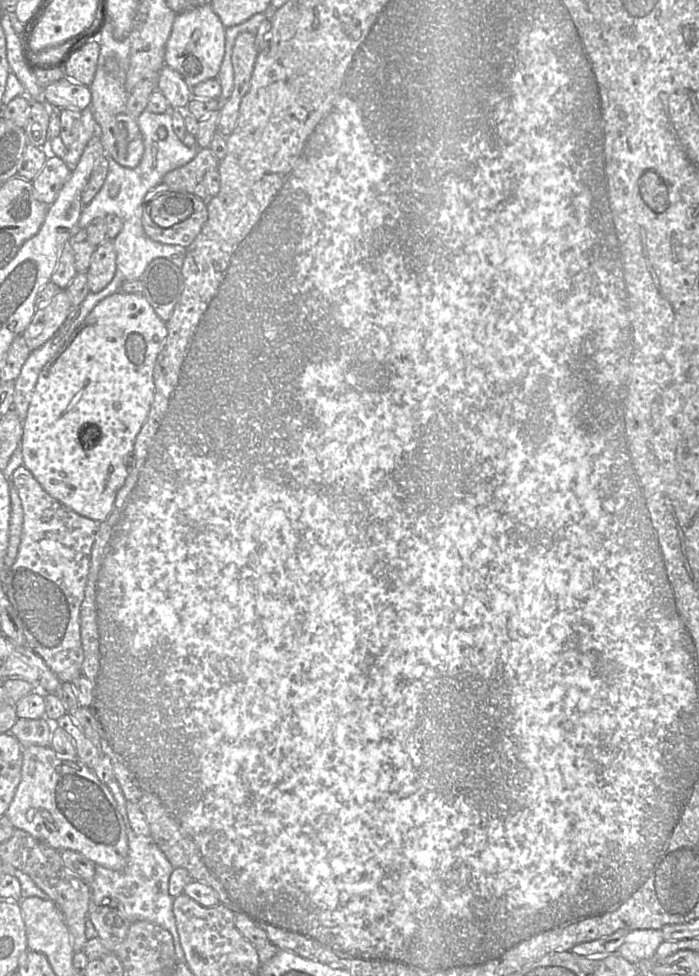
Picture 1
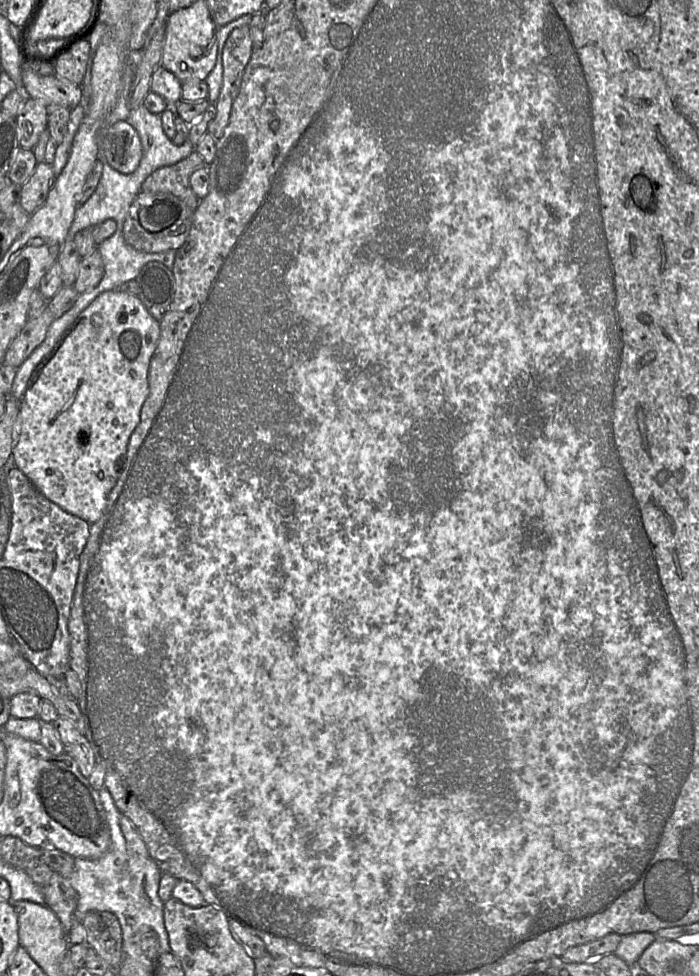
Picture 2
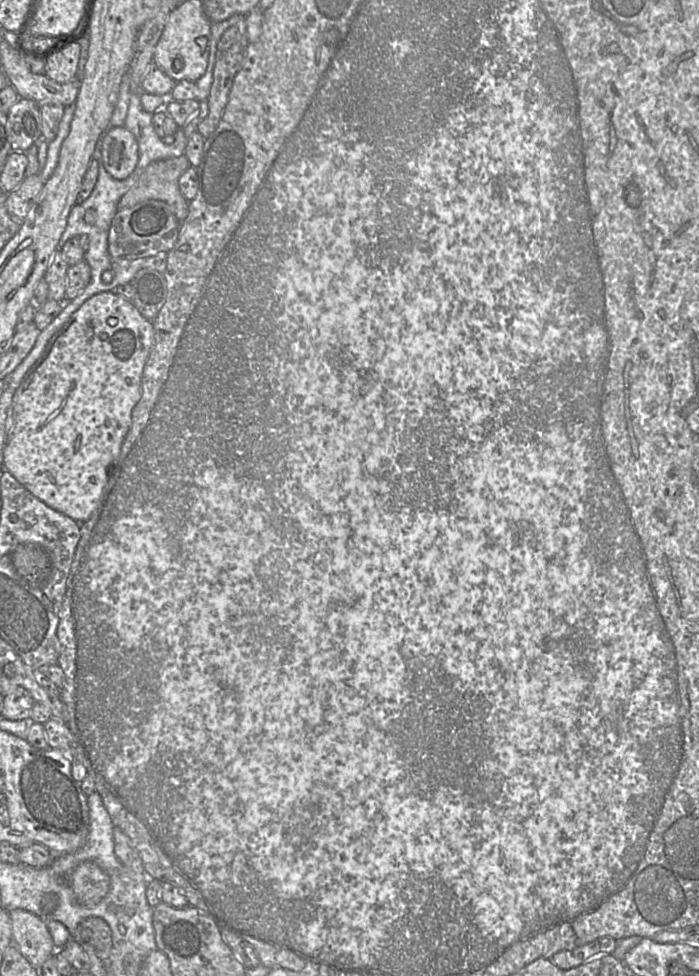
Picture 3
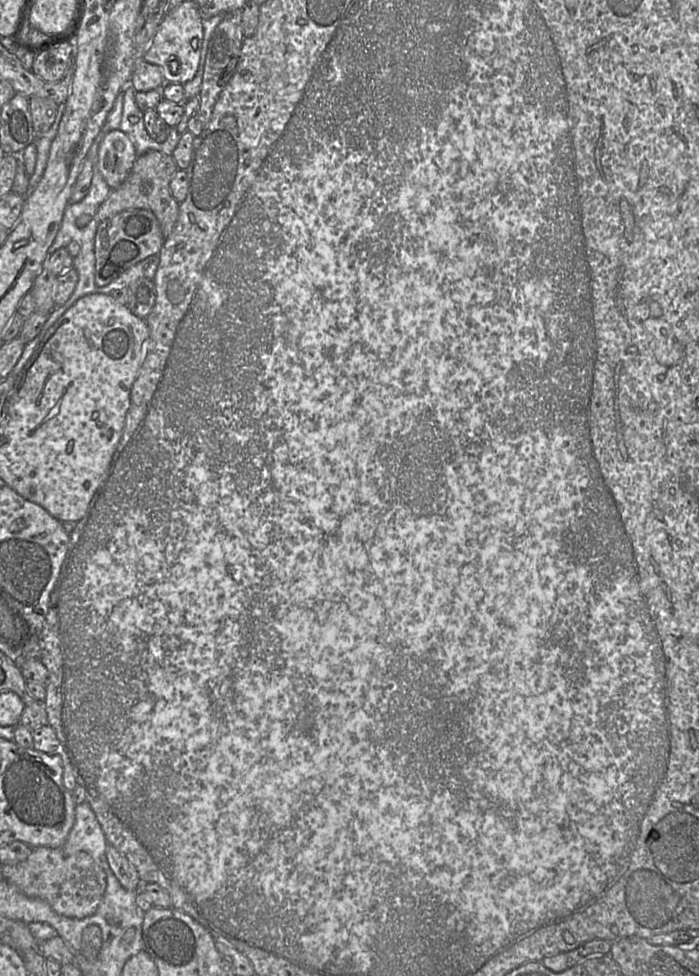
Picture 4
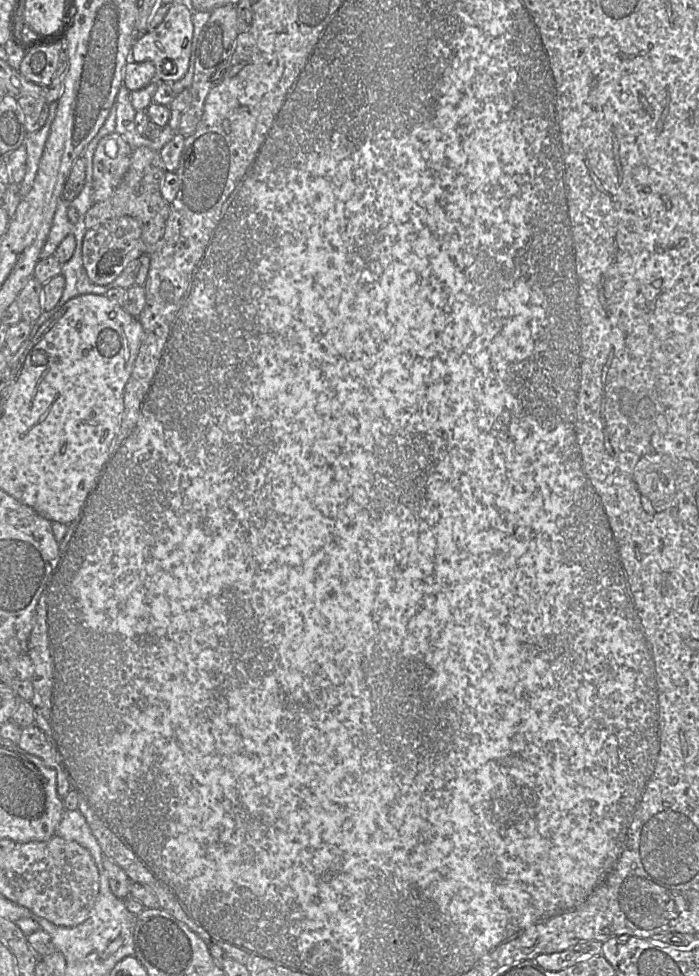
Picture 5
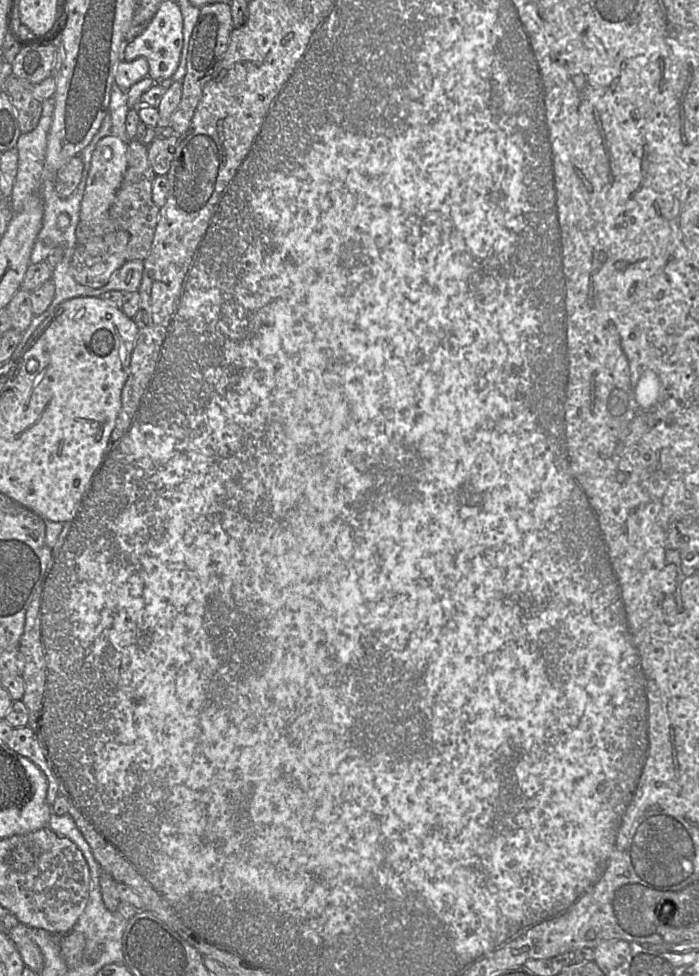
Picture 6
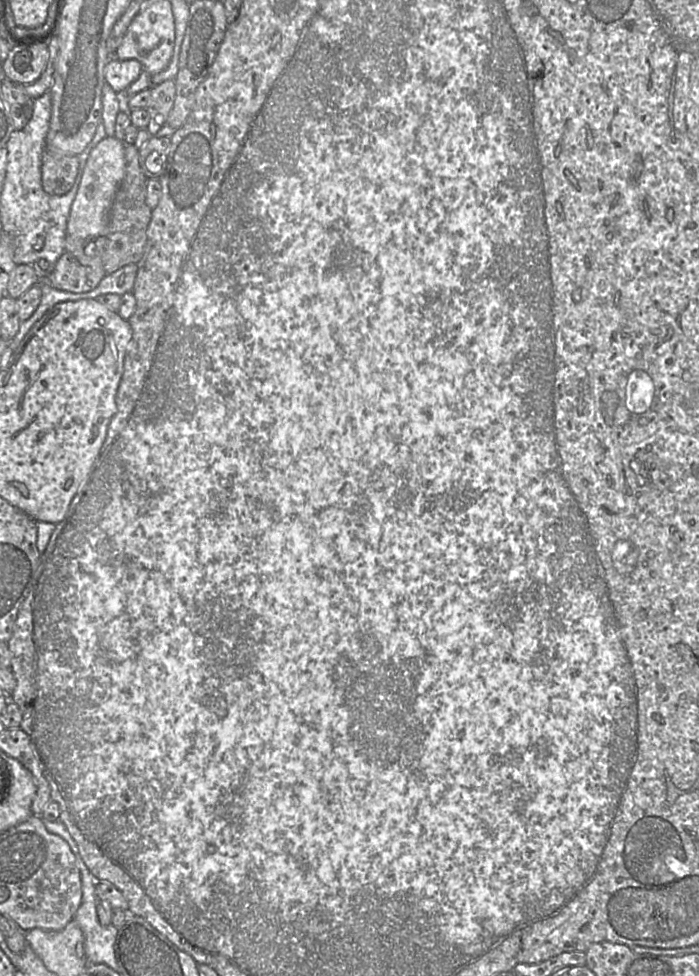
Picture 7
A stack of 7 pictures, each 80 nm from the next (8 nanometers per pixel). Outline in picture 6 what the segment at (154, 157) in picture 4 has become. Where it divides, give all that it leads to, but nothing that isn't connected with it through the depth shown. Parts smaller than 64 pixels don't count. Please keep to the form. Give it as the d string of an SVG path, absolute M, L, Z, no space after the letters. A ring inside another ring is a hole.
M135 139L127 144L127 161L125 176L107 214L99 219L80 221L76 227L76 239L78 244L84 244L95 236L125 230L130 234L126 249L127 262L144 261L150 254L160 213L160 207L152 199L152 186L157 175L149 163L148 145L141 144Z

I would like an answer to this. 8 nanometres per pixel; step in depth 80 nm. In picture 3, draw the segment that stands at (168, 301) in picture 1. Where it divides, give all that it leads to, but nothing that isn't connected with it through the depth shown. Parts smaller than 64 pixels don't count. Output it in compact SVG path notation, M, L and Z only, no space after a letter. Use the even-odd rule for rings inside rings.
M143 268L137 272L130 283L134 290L133 304L144 318L153 322L167 295L164 273Z

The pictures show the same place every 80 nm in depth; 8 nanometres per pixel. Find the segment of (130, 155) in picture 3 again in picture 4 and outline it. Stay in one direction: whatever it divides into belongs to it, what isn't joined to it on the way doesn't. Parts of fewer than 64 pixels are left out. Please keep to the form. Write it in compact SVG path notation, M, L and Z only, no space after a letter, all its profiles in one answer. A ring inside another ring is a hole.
M117 129L110 131L98 150L98 169L113 190L130 174L138 155L128 135Z

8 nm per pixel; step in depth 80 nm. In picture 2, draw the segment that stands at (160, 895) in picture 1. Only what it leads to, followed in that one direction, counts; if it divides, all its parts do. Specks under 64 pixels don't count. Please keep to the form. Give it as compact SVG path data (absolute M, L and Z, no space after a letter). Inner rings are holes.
M104 788L99 792L107 814L111 844L108 851L98 858L75 859L74 870L68 878L78 894L76 918L82 921L85 913L92 909L112 912L120 922L123 944L140 930L152 929L159 937L162 951L171 953L164 924L164 902L158 895L163 873L148 851L146 854L139 854L127 849L119 821L122 815L119 814L110 794Z

